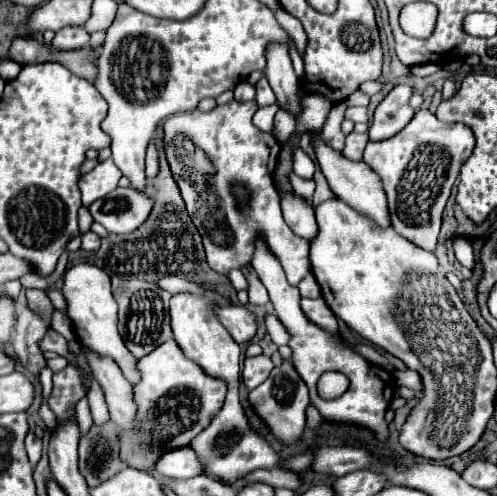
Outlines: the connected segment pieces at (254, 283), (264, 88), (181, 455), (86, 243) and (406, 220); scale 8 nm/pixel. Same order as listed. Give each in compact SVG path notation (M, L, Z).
M247 266L247 268L243 268L243 272L245 272L247 280L249 280L249 290L247 290L247 292L249 292L249 302L255 304L255 306L265 306L265 304L269 302L269 294L267 294L267 290L261 286L255 270L253 270L251 266Z
M265 76L255 84L255 88L257 88L257 98L255 100L257 100L259 106L275 104L275 94L273 94L273 90L271 90L271 86L269 86L269 82L267 82Z
M187 444L183 448L175 448L175 450L165 452L157 460L155 470L161 476L167 476L167 478L195 478L195 476L205 474L207 472L207 466L195 454L195 450Z
M85 232L83 236L81 236L81 240L83 240L83 244L81 244L81 248L83 250L91 250L91 252L95 252L95 250L99 250L99 246L101 246L101 238L95 234L95 232Z
M425 108L417 110L413 120L393 138L373 142L369 140L363 160L381 176L387 200L391 226L397 234L413 244L435 250L441 228L441 214L451 188L459 176L459 168L471 156L475 136L465 124L445 124Z

